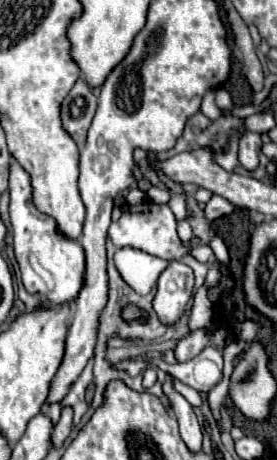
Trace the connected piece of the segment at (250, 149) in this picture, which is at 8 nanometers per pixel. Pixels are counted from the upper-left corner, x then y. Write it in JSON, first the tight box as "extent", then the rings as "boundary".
{"extent":[239,130,261,170],"boundary":[[[245,130],[239,138],[239,162],[247,170],[255,170],[259,160],[257,154],[261,150],[261,136],[257,132]]]}

